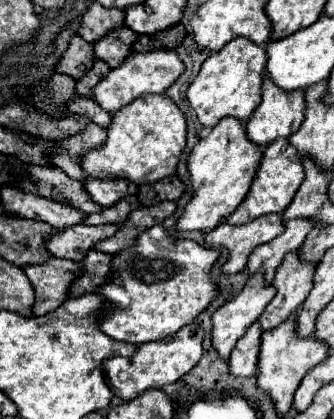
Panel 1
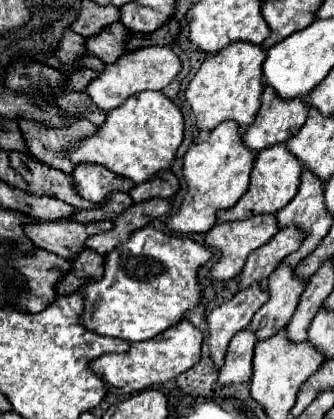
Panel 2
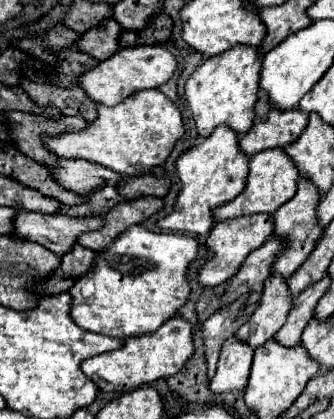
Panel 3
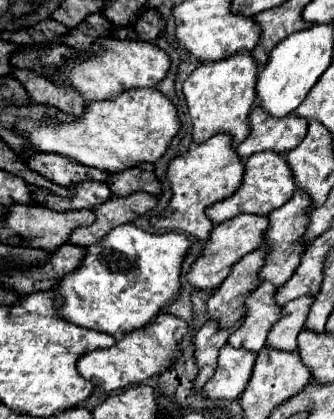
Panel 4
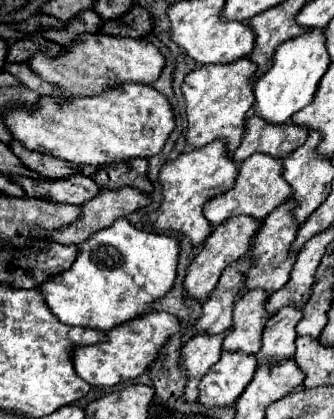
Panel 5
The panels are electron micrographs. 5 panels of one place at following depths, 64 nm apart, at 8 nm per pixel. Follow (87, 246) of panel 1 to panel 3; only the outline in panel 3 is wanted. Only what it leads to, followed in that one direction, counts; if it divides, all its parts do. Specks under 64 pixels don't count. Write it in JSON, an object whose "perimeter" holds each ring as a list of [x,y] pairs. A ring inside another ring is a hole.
{"perimeter":[[[20,210],[14,220],[14,236],[36,242],[62,256],[74,248],[80,232],[90,232],[92,228],[100,228],[100,224],[104,224],[104,220],[98,216],[68,218],[64,214],[38,214]]]}

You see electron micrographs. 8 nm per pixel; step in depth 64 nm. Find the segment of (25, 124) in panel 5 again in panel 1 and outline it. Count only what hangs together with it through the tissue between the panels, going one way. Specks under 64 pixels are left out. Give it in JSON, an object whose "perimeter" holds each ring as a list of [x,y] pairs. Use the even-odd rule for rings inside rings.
{"perimeter":[[[146,94],[112,116],[106,144],[88,152],[80,162],[88,176],[100,176],[100,180],[122,178],[138,186],[154,184],[176,174],[180,154],[186,148],[186,132],[186,118],[168,96]]]}

